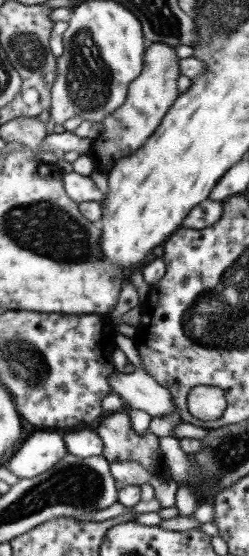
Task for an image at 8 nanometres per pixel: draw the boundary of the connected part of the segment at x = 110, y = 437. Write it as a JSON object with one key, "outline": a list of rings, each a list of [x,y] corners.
{"outline":[[[128,410],[112,412],[95,428],[104,444],[102,457],[110,464],[139,462],[149,474],[163,480],[162,473],[164,469],[167,473],[169,468],[163,463],[158,449],[159,436],[149,430],[144,436],[134,431]]]}

